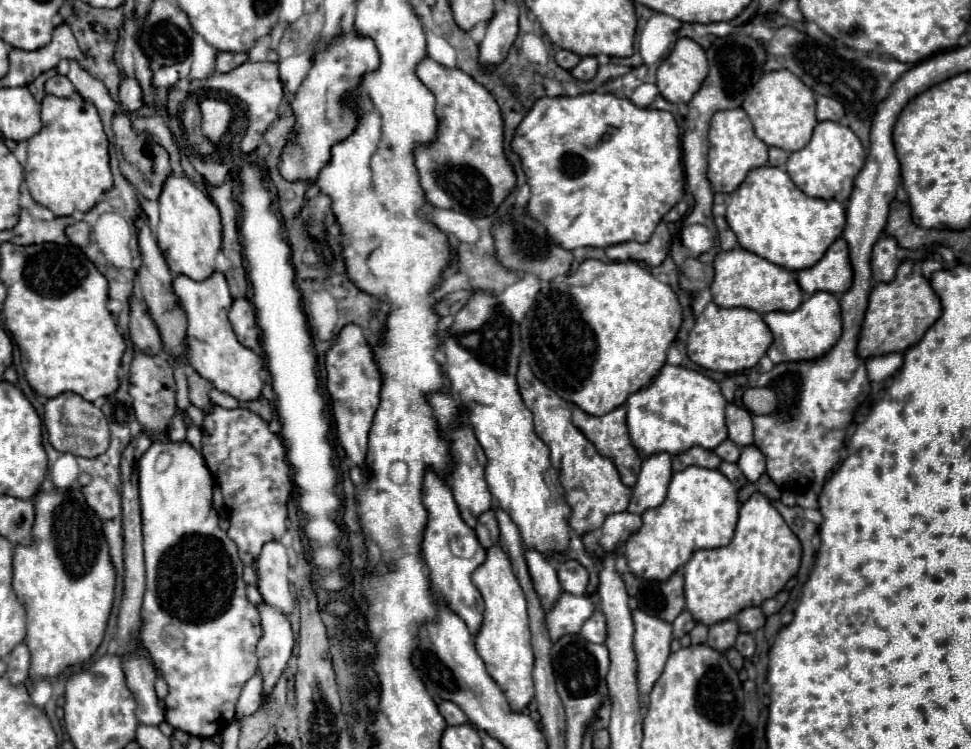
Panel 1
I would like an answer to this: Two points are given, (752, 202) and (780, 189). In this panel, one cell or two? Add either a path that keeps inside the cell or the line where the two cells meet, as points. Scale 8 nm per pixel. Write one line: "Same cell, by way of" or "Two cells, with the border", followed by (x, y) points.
Same cell, by way of (757, 204), (765, 199)

